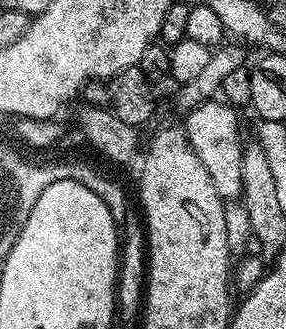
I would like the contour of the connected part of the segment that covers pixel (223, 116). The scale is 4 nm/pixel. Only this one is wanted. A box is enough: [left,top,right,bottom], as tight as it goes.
[183,101,241,201]

